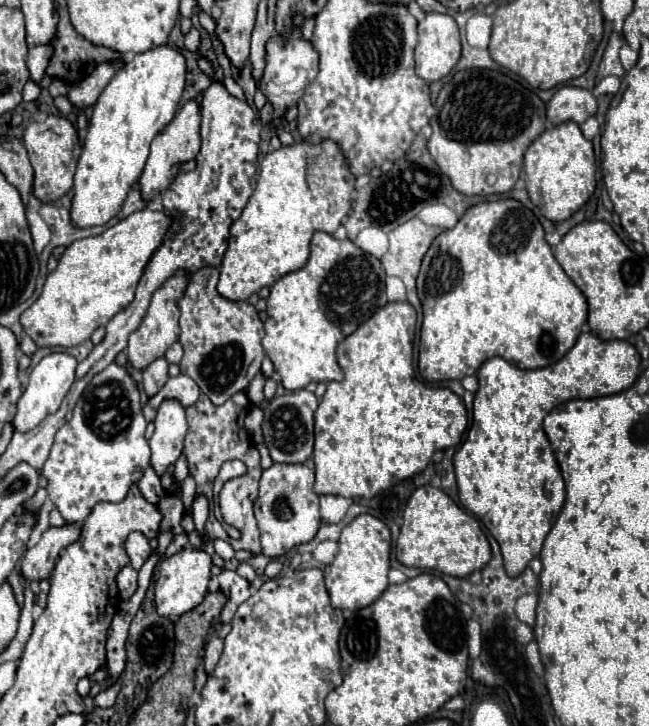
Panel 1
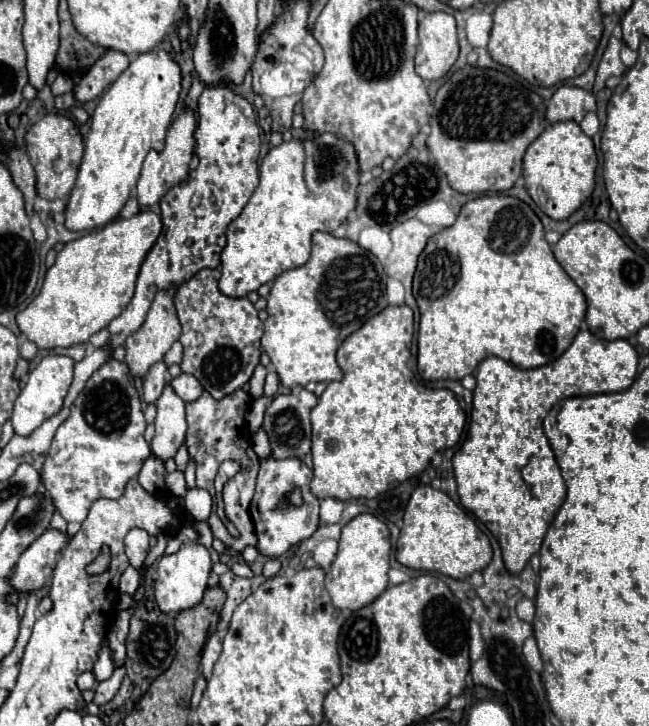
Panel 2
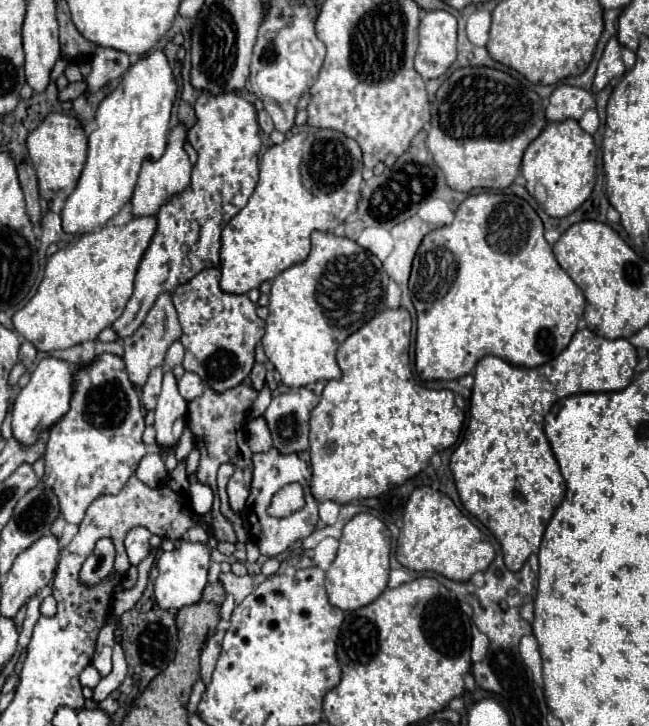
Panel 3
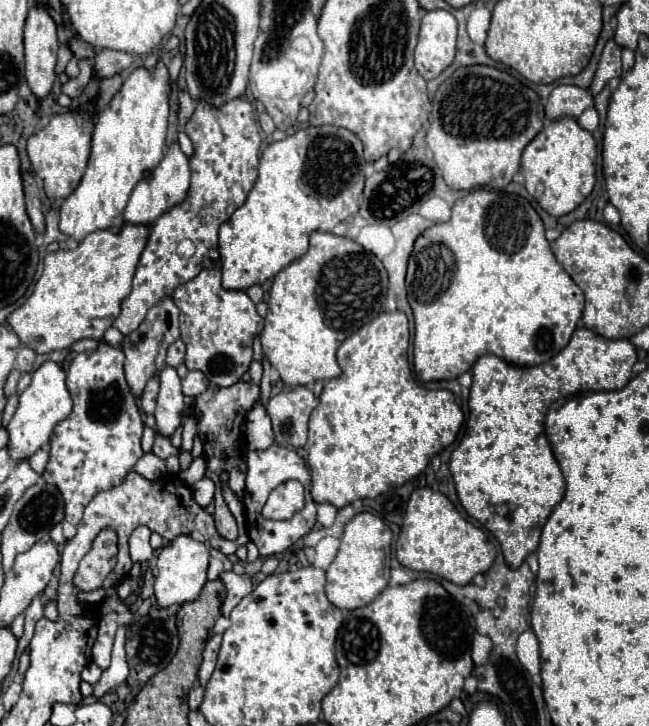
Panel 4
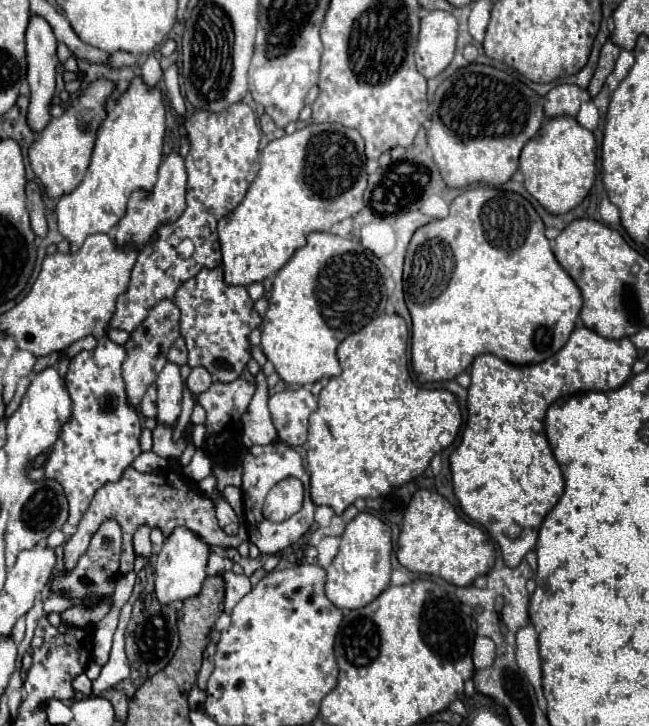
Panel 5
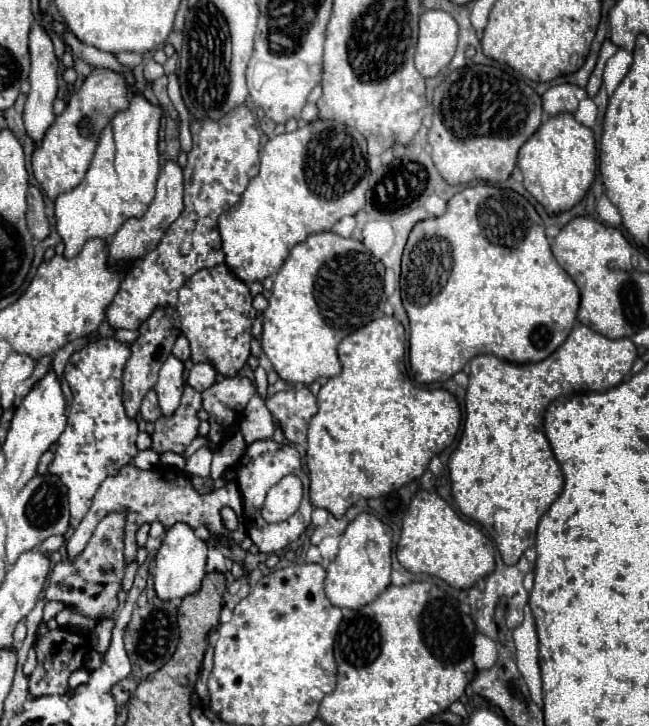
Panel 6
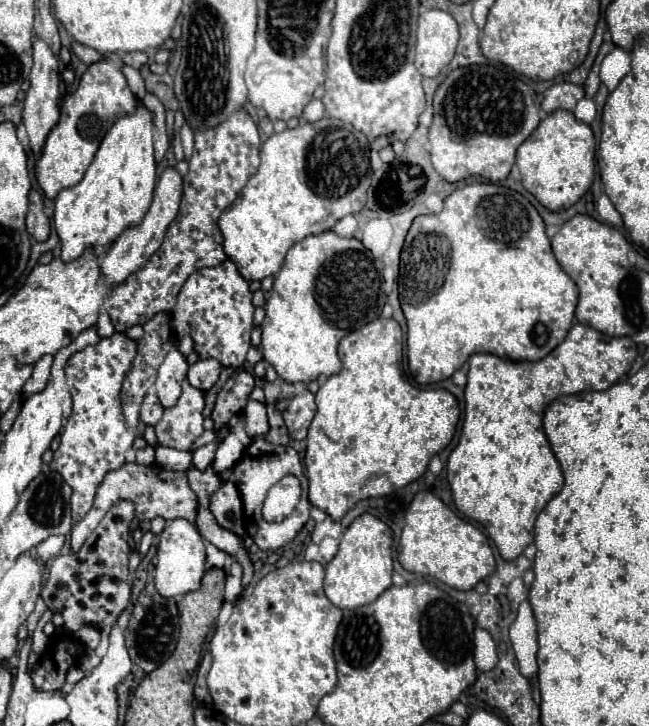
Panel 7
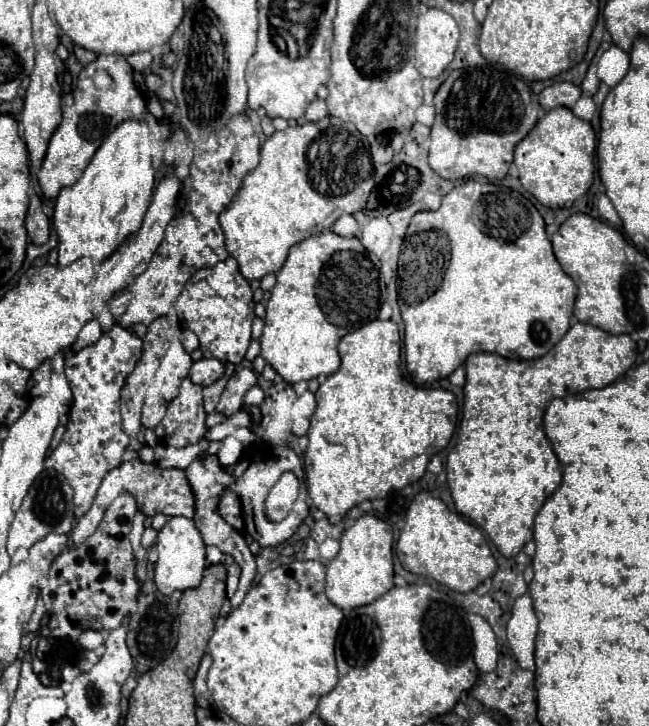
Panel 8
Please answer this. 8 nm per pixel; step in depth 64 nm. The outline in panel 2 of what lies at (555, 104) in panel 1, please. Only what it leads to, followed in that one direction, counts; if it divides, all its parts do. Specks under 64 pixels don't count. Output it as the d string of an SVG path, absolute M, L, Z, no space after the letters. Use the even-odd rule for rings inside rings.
M560 86L548 102L546 118L552 124L562 120L582 122L588 112L596 112L596 98L592 92L576 86Z

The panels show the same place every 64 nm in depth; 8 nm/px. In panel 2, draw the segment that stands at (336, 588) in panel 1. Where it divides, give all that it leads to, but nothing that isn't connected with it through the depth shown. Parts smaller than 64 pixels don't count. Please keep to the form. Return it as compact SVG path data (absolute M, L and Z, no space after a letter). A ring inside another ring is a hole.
M372 514L352 518L340 536L336 560L326 572L326 590L332 604L340 610L360 610L372 604L388 588L388 558L390 558L390 530Z

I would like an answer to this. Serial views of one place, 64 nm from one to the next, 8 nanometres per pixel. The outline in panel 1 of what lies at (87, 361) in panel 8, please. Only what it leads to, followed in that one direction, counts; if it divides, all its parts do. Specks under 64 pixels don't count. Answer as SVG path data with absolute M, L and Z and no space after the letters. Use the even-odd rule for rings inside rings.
M112 362L108 368L98 372L86 386L84 394L74 406L74 416L58 430L48 460L44 462L42 474L48 480L48 496L60 510L66 522L84 522L98 502L120 502L128 494L130 486L136 484L144 470L150 466L150 446L144 438L146 418L142 416L140 392L134 378L126 368Z

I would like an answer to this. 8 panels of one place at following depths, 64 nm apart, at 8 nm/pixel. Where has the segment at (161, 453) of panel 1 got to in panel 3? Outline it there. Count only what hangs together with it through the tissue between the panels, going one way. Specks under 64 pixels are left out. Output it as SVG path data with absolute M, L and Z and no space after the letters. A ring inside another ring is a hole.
M172 372L164 374L162 392L156 404L156 444L160 448L174 448L186 428L186 400L178 394Z

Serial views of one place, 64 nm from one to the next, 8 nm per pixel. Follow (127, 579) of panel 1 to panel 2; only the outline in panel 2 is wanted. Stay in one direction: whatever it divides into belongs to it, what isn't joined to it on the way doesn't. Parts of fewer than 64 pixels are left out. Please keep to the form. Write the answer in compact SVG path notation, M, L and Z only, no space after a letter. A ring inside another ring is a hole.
M128 566L128 568L124 570L124 574L120 576L120 592L134 594L136 588L138 588L138 584L140 584L140 574L138 574L138 570L132 568L132 566Z

